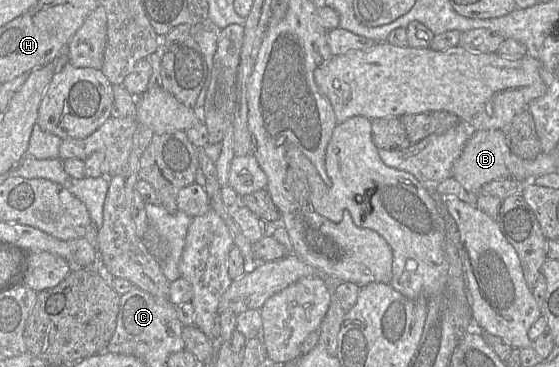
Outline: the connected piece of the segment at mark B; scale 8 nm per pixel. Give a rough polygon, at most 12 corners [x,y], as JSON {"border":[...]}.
{"border":[[478,130],[452,175],[469,193],[509,178],[506,130]]}

